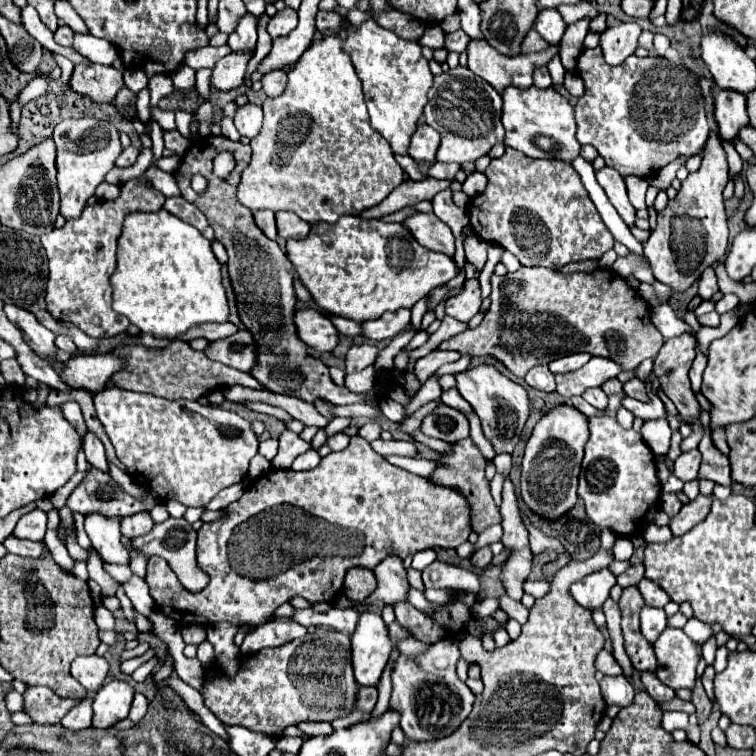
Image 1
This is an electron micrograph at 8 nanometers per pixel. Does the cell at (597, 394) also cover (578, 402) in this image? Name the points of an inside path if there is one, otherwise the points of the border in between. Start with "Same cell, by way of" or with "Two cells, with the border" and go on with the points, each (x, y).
Two cells, with the border (582, 396), (589, 404), (591, 404), (592, 407), (595, 407), (596, 409), (602, 411)

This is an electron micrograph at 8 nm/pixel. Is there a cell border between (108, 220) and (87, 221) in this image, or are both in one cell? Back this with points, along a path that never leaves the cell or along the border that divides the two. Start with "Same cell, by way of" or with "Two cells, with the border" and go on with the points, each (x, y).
Same cell, by way of (102, 221)

